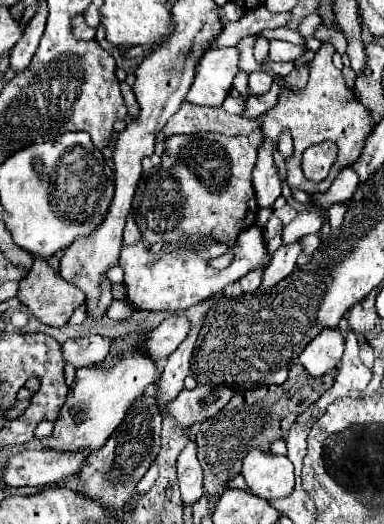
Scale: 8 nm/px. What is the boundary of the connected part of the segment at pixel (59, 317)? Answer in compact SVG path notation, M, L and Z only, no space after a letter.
M34 256L32 258L32 270L30 274L20 282L18 294L16 298L20 300L20 304L24 304L40 322L48 324L48 326L64 326L72 312L80 306L80 302L84 302L84 294L80 294L80 290L76 290L76 286L72 286L70 282L66 282L50 264L48 260Z

